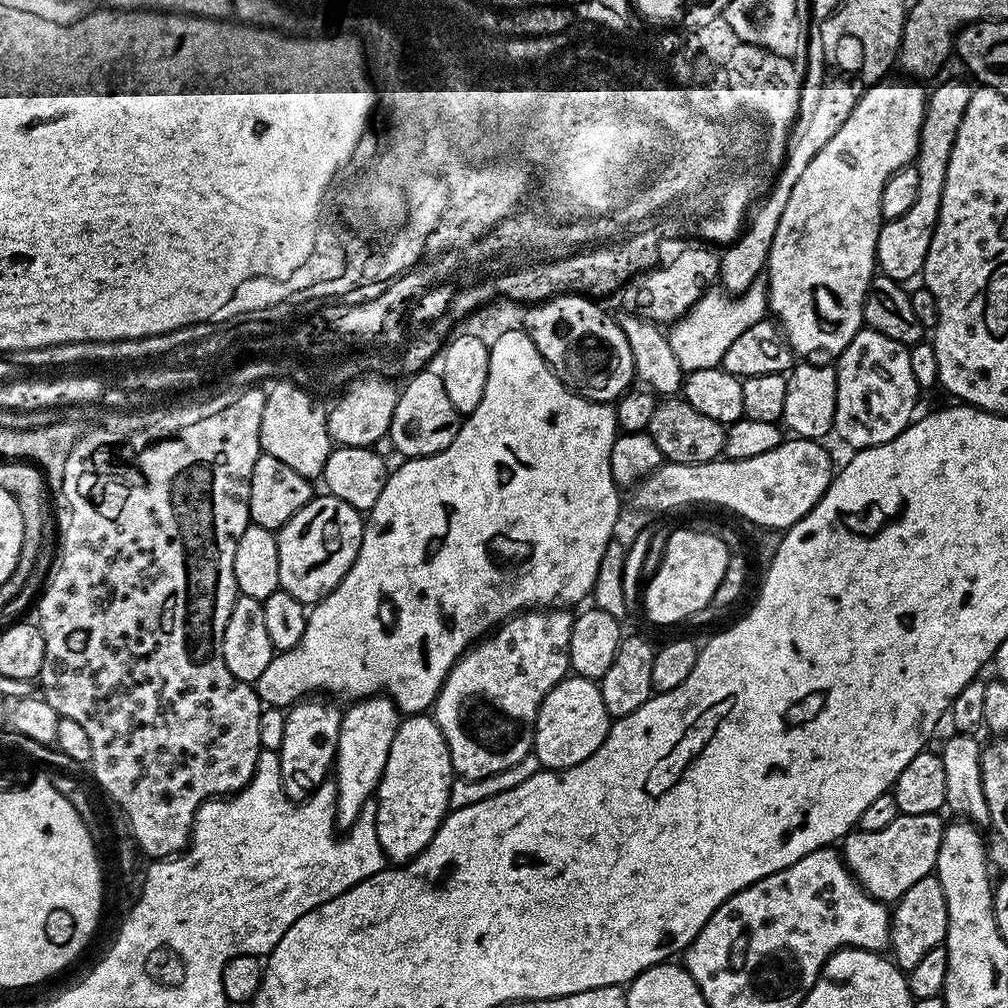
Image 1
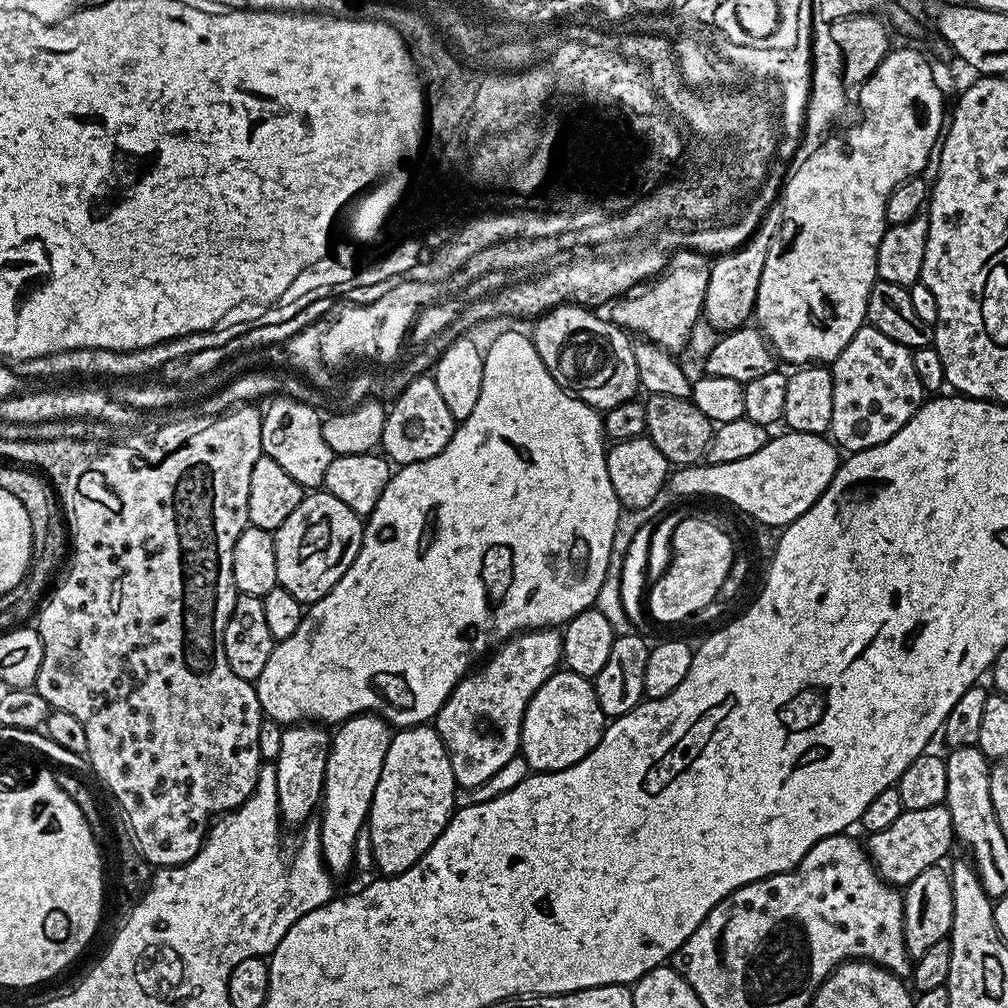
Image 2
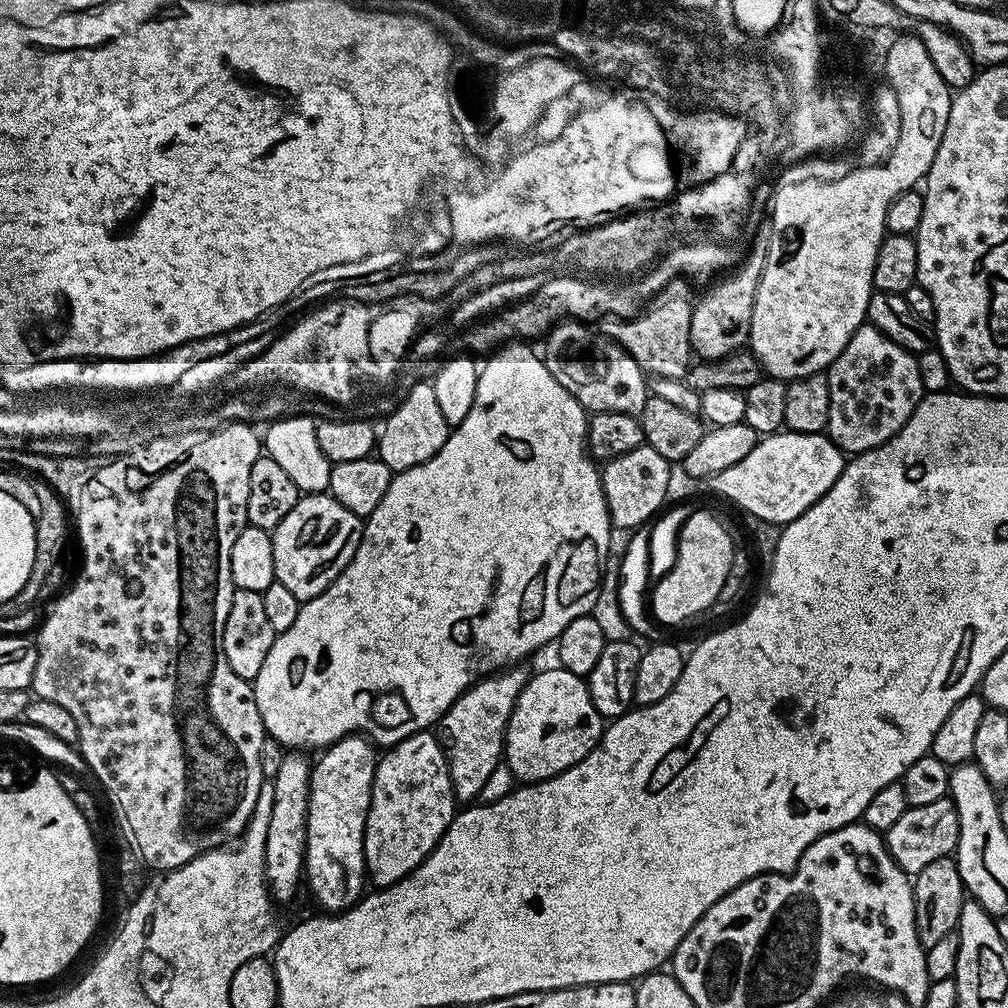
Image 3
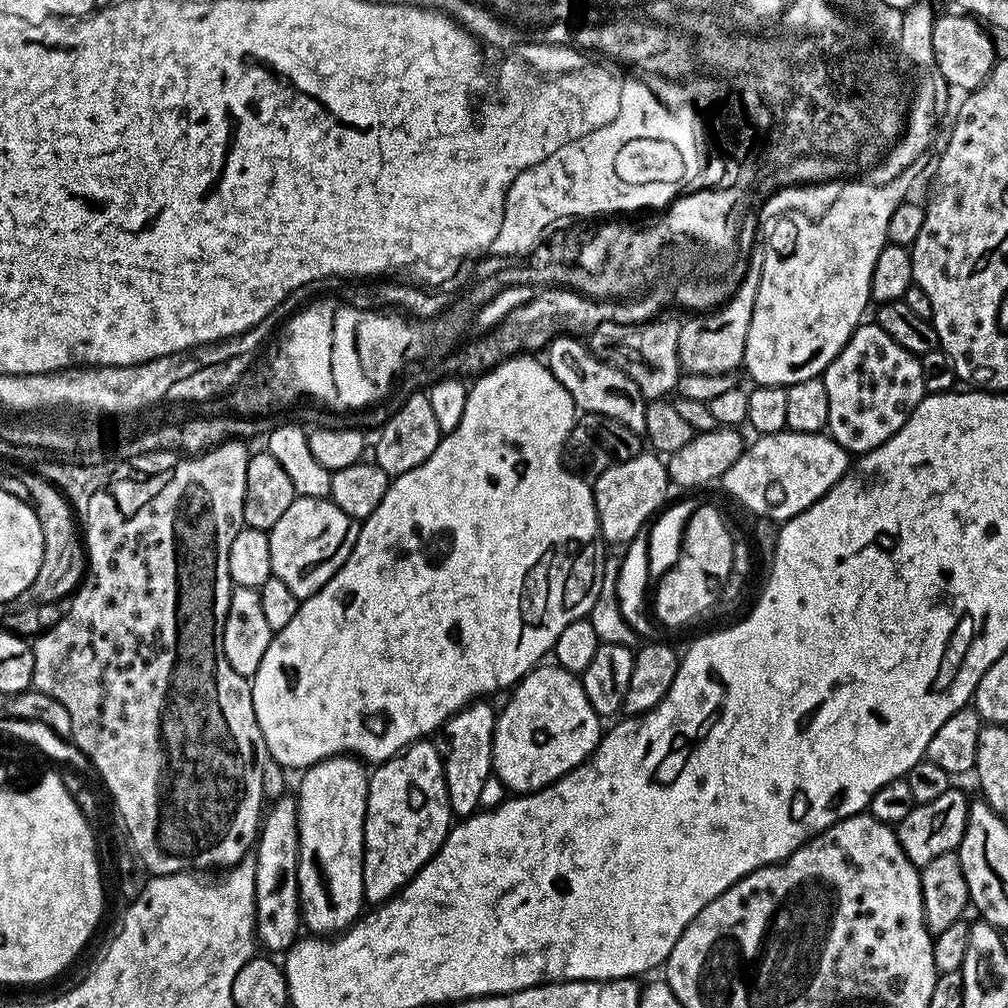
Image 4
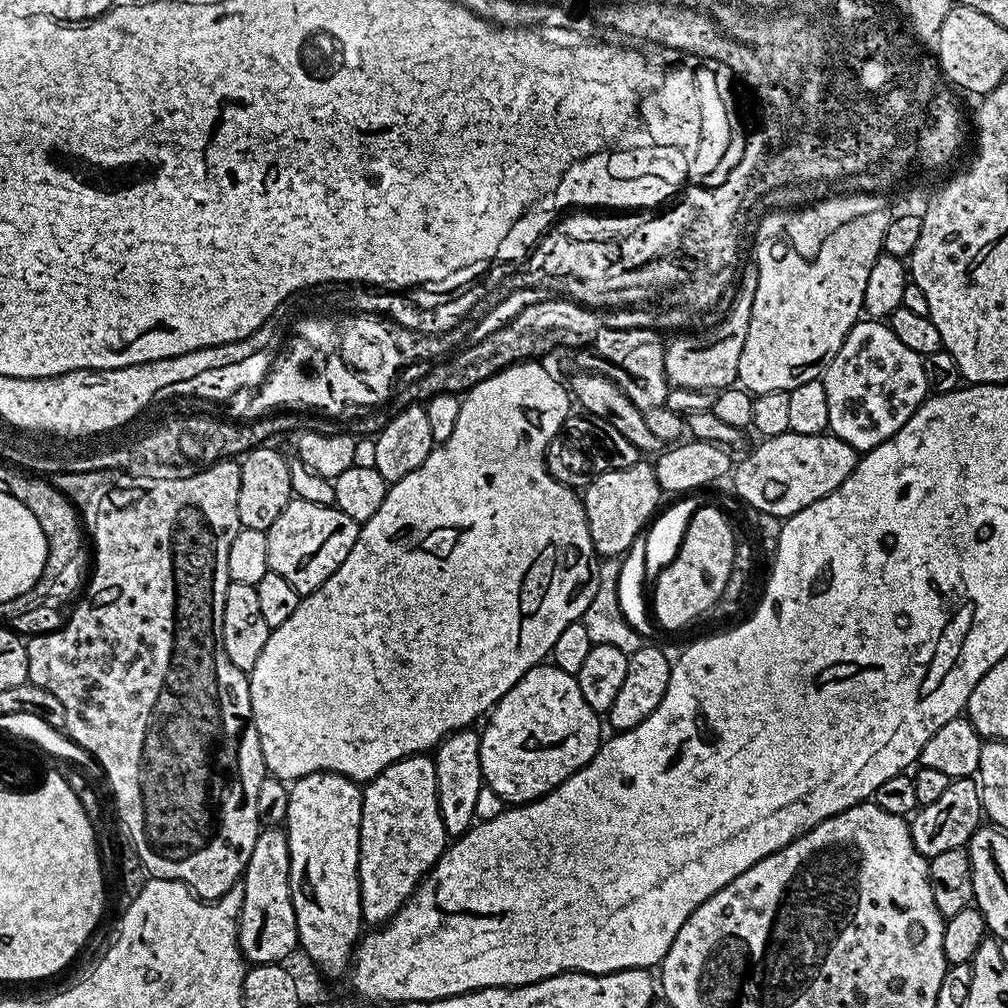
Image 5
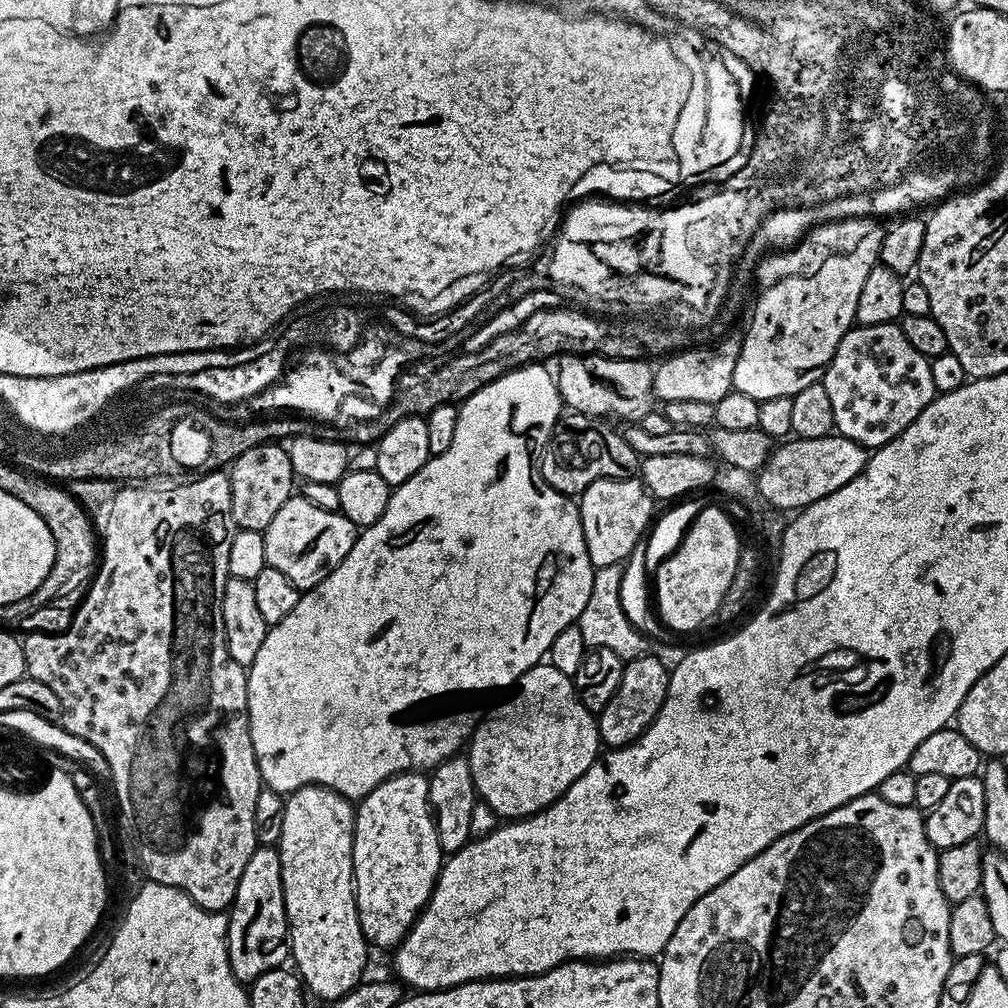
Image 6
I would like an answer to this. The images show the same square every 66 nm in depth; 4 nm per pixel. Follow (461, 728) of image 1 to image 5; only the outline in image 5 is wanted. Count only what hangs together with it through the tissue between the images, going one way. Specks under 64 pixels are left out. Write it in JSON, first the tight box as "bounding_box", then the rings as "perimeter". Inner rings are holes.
{"bounding_box":[434,727,485,838],"perimeter":[[[467,727],[450,733],[435,749],[434,759],[438,782],[438,810],[442,814],[445,833],[452,838],[463,836],[476,820],[474,806],[478,799],[478,790],[485,787],[480,761],[480,732]]]}

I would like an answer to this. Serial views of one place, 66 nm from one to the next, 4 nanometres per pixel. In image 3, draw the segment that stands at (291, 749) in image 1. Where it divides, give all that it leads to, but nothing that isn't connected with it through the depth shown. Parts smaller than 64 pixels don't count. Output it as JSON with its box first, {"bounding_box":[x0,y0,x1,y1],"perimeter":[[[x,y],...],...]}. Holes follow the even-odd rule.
{"bounding_box":[264,750,313,901],"perimeter":[[[292,750],[282,758],[282,766],[270,783],[272,805],[270,826],[266,826],[264,843],[264,877],[268,879],[268,893],[273,901],[292,900],[302,888],[304,852],[308,848],[308,807],[310,806],[310,784],[313,765],[303,751]]]}

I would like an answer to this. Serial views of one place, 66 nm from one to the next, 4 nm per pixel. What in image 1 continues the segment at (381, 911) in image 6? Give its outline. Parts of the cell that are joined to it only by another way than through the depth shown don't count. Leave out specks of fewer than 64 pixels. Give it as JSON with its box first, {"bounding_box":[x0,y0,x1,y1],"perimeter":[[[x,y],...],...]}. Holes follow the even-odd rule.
{"bounding_box":[374,714,453,866],"perimeter":[[[428,714],[405,715],[394,734],[394,742],[390,746],[390,758],[386,758],[386,770],[376,787],[374,797],[378,842],[385,857],[393,865],[399,866],[413,860],[432,841],[434,834],[440,829],[441,822],[450,811],[448,799],[453,779],[450,750],[446,746],[446,738],[442,738],[442,730],[436,725],[435,719]]]}

